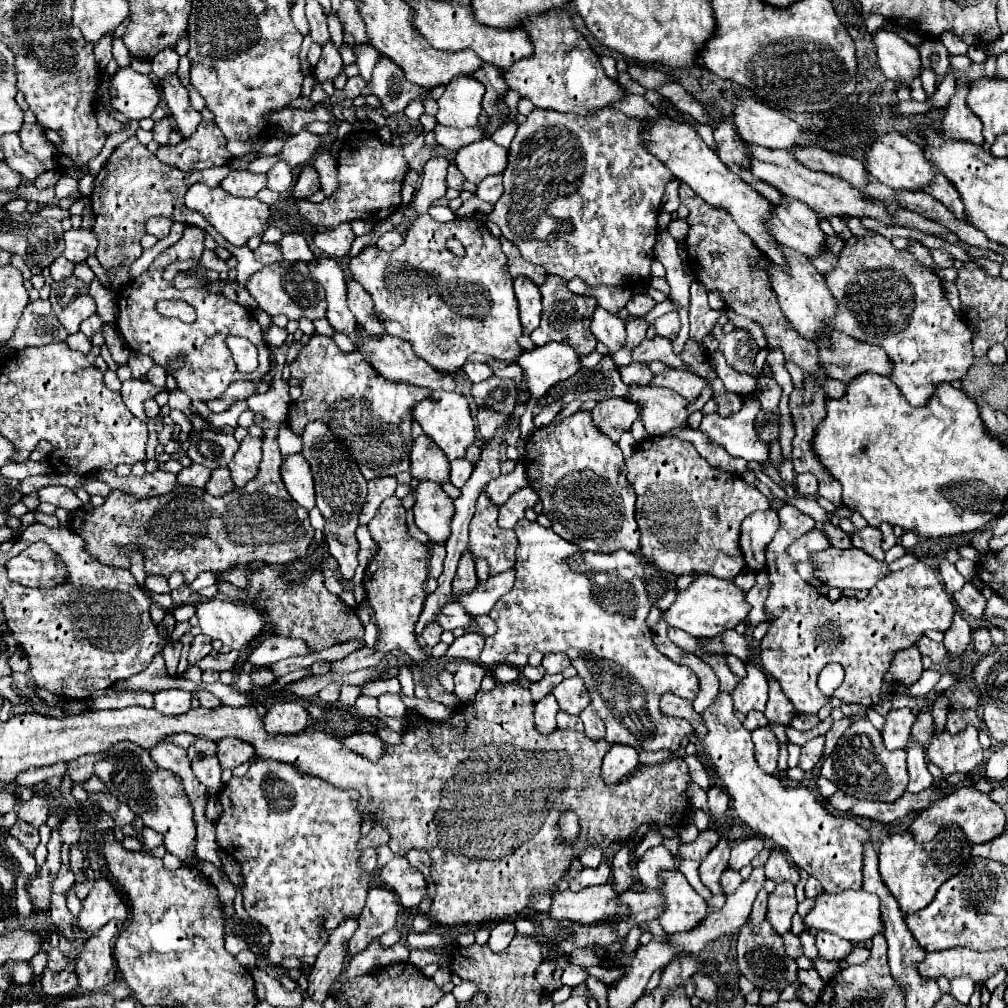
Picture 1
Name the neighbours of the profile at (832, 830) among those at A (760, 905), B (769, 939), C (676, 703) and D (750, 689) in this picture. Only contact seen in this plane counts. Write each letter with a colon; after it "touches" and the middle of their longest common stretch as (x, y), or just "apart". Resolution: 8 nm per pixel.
A: apart
B: apart
C: touches (704, 725)
D: touches (733, 702)

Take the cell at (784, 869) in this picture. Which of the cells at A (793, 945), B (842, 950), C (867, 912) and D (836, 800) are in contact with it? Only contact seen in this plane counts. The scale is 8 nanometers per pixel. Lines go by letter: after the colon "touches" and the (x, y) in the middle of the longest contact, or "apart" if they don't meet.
A: apart
B: apart
C: apart
D: apart

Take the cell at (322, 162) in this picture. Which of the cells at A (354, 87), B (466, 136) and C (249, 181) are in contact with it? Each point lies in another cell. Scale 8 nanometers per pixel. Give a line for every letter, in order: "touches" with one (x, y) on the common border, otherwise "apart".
A: apart
B: apart
C: apart

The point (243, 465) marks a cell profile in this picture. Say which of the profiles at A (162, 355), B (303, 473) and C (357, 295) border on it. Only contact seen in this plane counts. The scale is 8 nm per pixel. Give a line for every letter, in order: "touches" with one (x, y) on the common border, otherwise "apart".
A: apart
B: apart
C: apart

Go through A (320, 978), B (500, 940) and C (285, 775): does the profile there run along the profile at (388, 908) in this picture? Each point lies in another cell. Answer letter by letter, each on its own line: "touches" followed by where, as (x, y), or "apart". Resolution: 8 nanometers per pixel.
A: touches (353, 933)
B: apart
C: touches (365, 900)

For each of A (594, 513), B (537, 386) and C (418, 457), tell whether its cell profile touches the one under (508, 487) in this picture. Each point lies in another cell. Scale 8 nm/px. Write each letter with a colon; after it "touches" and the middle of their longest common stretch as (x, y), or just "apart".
A: touches (525, 473)
B: apart
C: apart

